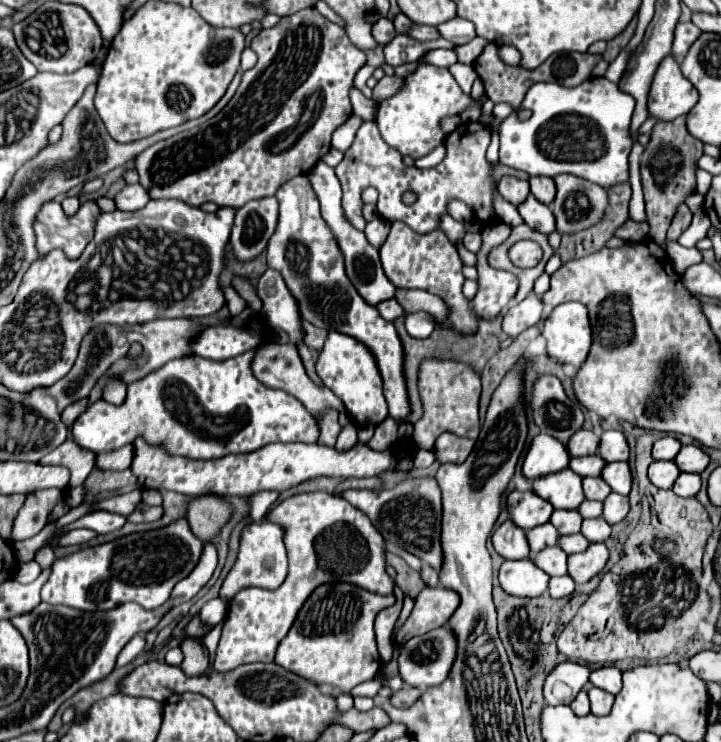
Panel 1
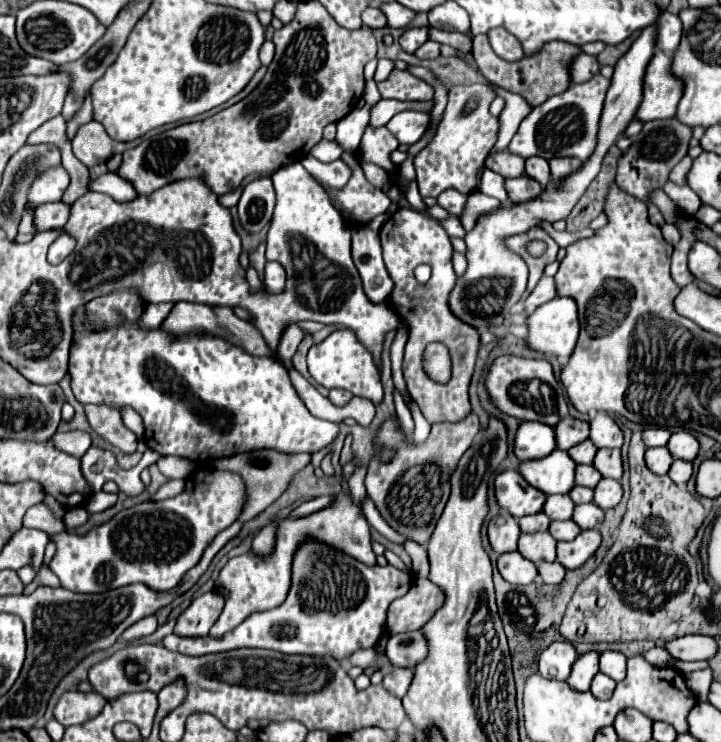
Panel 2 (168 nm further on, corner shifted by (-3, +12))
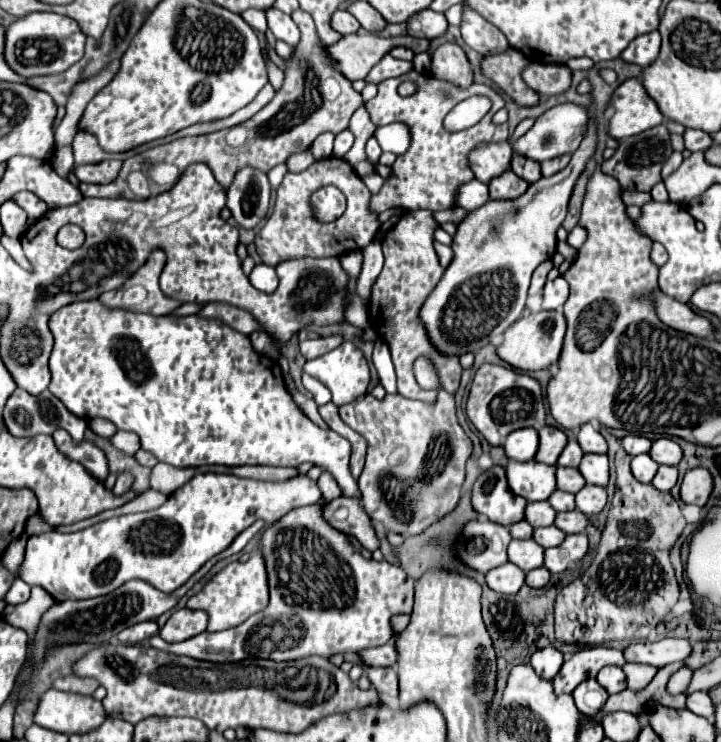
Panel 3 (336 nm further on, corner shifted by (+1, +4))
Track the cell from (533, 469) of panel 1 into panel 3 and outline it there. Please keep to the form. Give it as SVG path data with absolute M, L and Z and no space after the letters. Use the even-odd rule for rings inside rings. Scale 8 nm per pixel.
M524 428L512 432L504 442L506 456L516 462L530 462L538 452L538 432L534 428Z

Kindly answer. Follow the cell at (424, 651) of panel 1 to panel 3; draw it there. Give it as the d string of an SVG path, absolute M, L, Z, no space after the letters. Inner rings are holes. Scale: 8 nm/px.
M390 640L380 648L368 648L368 652L360 652L360 658L368 666L394 666L398 660L398 652L394 646L394 640Z

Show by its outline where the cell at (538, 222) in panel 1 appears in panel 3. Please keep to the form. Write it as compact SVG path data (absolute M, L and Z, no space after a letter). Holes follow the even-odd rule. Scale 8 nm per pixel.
M512 170L504 172L504 176L498 176L488 186L492 200L514 200L528 190L528 182L516 176Z

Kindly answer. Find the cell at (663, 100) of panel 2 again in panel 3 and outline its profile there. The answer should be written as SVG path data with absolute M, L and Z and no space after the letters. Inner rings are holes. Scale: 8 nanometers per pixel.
M628 78L614 92L614 116L610 120L610 136L616 140L640 134L664 122L658 104L648 96L640 78Z

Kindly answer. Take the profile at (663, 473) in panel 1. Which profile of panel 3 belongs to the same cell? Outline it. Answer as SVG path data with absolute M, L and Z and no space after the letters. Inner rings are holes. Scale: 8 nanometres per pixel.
M640 454L632 458L632 474L636 480L640 482L650 482L658 472L658 464L648 456L648 454Z

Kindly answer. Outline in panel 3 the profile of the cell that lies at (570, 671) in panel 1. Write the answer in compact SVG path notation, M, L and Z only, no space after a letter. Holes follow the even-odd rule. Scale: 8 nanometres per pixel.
M544 648L544 650L536 650L530 658L532 668L536 670L536 674L544 680L554 680L556 674L560 672L562 664L564 664L564 656L560 650L556 648Z

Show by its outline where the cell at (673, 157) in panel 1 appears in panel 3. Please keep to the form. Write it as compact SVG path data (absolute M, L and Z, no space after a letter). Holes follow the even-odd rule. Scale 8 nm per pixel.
M660 124L642 134L636 134L632 138L624 138L620 142L618 150L614 152L614 156L602 164L602 172L608 176L614 176L624 190L650 192L652 186L662 180L660 170L662 170L664 162L672 156L672 152L674 150L670 144L670 132L668 132L666 124Z

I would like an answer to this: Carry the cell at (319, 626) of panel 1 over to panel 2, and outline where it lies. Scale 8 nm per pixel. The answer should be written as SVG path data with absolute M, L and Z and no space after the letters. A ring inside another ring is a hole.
M308 538L300 544L292 560L292 588L284 604L254 612L238 628L220 638L210 634L194 638L168 634L162 644L168 650L190 656L228 652L234 648L268 648L284 654L332 656L342 660L358 648L372 648L376 644L384 632L390 602L404 596L412 584L414 576L410 572L394 566L366 566L332 546Z

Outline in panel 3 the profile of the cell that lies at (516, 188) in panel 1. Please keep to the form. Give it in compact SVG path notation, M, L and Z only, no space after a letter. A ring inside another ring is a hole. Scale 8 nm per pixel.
M508 142L482 144L470 156L470 168L476 174L476 178L484 184L510 170L510 162L512 162L512 146Z

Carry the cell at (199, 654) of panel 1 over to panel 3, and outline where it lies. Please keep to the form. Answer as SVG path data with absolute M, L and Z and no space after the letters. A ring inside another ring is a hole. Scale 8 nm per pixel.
M180 608L168 618L164 628L160 630L160 636L166 642L182 642L206 632L206 626L208 626L208 614L204 610Z

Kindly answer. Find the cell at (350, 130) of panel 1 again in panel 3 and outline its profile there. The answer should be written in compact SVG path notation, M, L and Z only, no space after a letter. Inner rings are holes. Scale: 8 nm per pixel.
M320 134L314 140L314 144L310 146L310 152L314 154L316 160L328 158L328 156L332 156L332 142L334 142L334 134Z

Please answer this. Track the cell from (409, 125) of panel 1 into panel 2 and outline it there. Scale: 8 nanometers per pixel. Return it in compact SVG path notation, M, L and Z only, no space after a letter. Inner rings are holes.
M404 110L400 114L396 114L388 124L386 128L392 132L392 136L400 142L400 144L416 144L426 128L428 128L428 114L426 112L416 112L416 110Z

